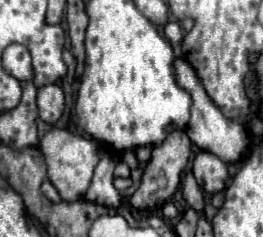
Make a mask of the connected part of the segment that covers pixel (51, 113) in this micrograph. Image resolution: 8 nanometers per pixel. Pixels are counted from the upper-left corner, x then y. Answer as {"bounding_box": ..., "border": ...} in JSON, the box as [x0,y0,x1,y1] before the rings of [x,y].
{"bounding_box":[36,84,64,124],"border":[[[56,84],[40,86],[36,104],[38,104],[40,118],[48,124],[56,124],[58,118],[62,116],[62,110],[64,110],[64,92],[62,92],[62,88],[56,86]]]}

